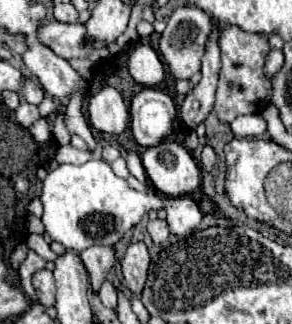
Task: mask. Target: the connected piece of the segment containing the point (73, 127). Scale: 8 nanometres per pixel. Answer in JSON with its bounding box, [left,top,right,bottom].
[66,92,96,152]

